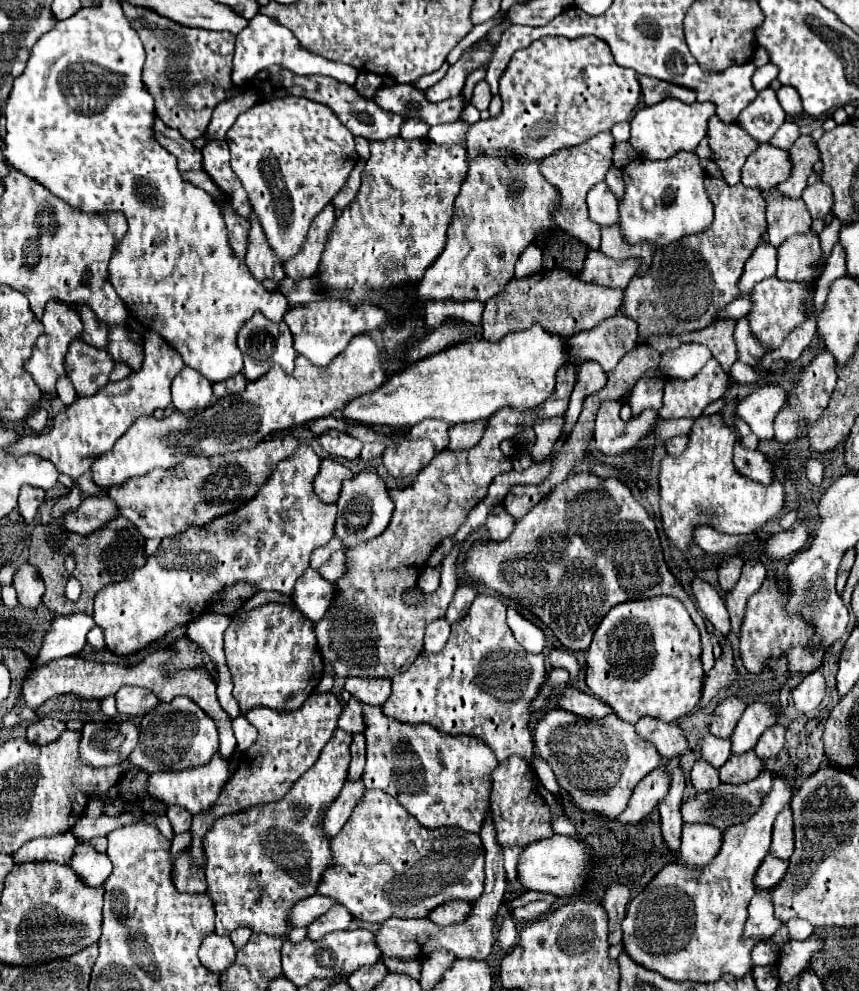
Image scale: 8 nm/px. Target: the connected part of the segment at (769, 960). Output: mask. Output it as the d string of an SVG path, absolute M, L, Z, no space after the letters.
M764 940L754 948L752 958L754 966L774 966L780 958L780 948L772 940Z

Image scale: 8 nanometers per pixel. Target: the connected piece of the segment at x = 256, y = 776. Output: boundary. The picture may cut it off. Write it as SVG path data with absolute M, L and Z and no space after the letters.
M314 692L308 696L308 702L304 702L304 706L294 712L278 712L266 706L256 706L244 714L246 720L258 728L258 738L240 756L238 770L224 784L216 804L210 810L202 810L200 814L196 814L192 820L194 840L192 846L188 848L188 854L192 856L196 866L206 864L202 838L210 830L214 820L218 820L224 814L234 814L256 804L278 802L290 790L290 786L318 760L320 750L336 730L336 720L340 716L340 710L342 706L334 694Z

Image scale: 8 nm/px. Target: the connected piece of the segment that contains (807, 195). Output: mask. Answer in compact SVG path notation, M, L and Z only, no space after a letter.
M818 180L814 186L806 186L802 200L806 202L812 218L826 218L832 210L832 188Z

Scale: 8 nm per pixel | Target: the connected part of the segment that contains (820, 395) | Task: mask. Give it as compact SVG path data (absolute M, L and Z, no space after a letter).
M822 350L814 356L812 364L808 368L804 368L800 382L794 386L794 394L790 396L790 400L784 404L784 408L780 410L780 414L776 416L774 422L774 430L778 434L778 442L788 444L794 442L802 430L806 430L808 426L812 426L824 412L824 408L828 406L830 394L834 392L836 386L836 370L834 370L834 358L828 350Z

